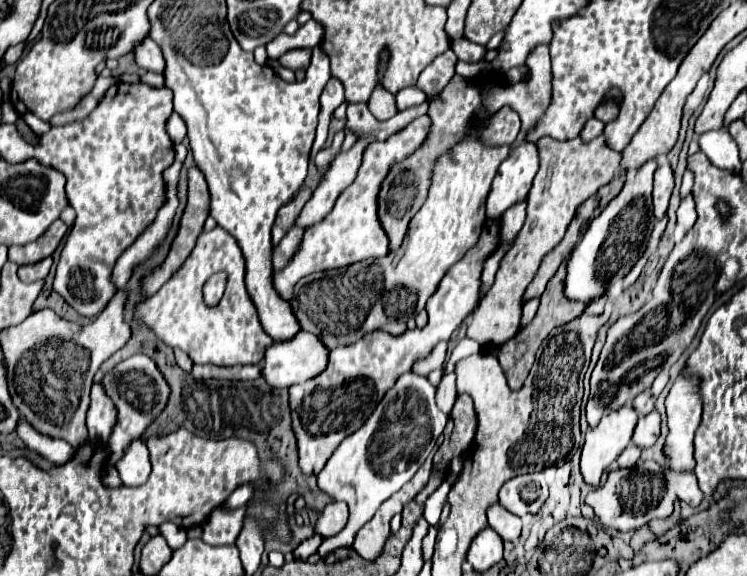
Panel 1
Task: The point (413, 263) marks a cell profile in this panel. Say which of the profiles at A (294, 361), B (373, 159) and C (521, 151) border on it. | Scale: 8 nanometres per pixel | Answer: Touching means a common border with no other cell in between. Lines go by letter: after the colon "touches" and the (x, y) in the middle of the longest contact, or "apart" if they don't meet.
A: touches (317, 336)
B: touches (336, 268)
C: touches (492, 182)

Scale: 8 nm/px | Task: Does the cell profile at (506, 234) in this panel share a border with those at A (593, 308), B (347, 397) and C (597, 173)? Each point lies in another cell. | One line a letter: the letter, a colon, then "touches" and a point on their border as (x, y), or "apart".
A: apart
B: touches (499, 234)
C: touches (523, 223)

